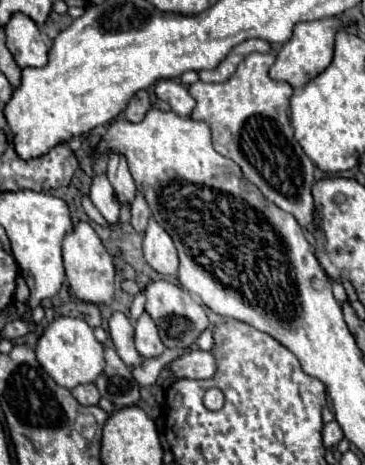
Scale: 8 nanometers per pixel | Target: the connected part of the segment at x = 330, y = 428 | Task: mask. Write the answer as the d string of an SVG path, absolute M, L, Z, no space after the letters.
M336 421L326 423L324 429L322 429L322 441L324 441L324 445L326 445L328 449L334 449L334 447L340 443L340 439L344 439L344 433L342 433L340 425L338 425Z

